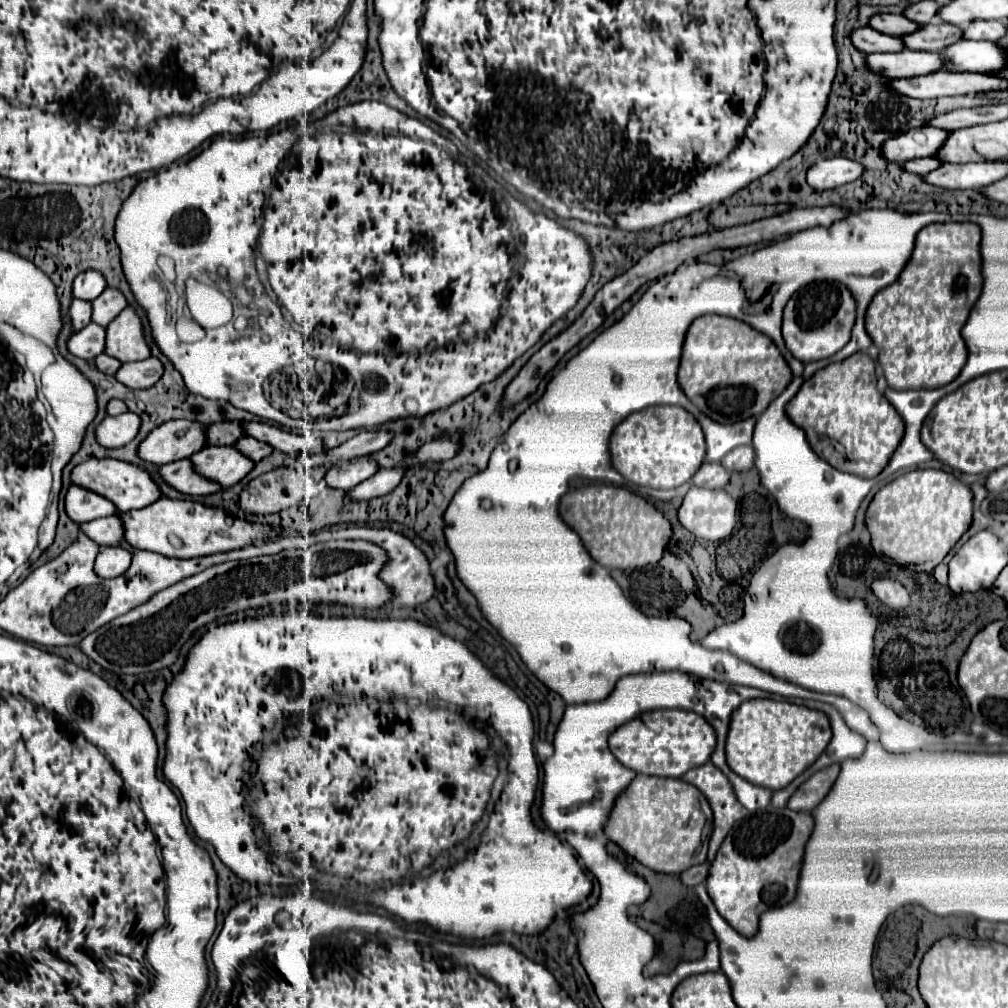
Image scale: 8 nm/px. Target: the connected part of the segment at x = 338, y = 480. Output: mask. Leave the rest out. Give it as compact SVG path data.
M362 458L362 460L352 460L350 464L338 464L338 466L332 466L324 480L330 488L336 488L336 490L350 490L354 486L358 486L360 482L368 480L370 476L374 476L374 472L378 472L378 464L374 464L372 460L368 458Z

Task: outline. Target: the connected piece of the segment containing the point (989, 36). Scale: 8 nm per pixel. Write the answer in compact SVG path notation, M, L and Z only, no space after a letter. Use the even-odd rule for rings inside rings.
M972 20L962 28L962 40L990 40L1006 36L1006 24L1002 20Z

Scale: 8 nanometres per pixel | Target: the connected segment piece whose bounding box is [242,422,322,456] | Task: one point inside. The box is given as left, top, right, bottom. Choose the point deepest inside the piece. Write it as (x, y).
(288, 442)

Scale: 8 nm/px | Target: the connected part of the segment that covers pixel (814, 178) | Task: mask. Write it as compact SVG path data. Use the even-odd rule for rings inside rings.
M830 158L810 166L806 172L806 182L814 190L830 190L854 182L856 178L860 178L862 170L864 166L860 162L848 158Z

